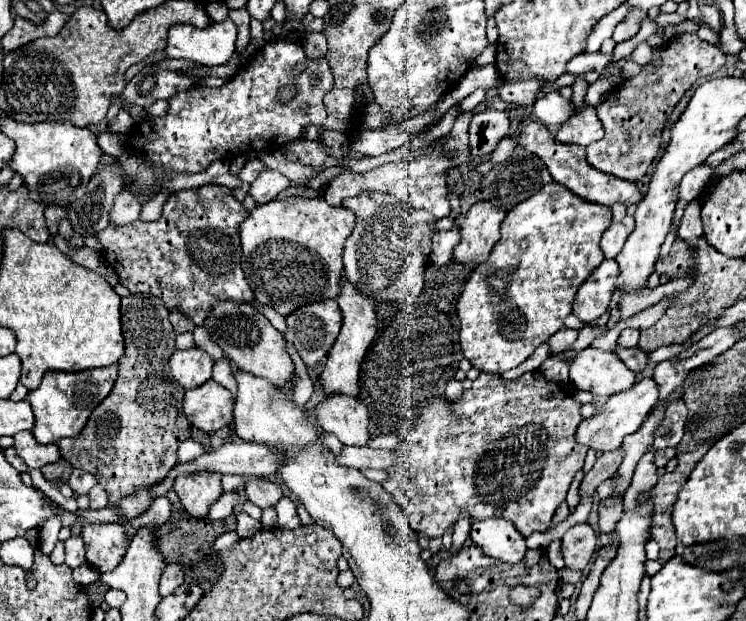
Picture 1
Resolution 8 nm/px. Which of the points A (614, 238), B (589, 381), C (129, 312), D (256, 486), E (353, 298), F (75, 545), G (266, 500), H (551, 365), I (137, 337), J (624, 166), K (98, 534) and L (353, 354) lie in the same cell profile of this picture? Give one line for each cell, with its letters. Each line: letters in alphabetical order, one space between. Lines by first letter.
A
B
C I
D G
E L
F
H
J
K

